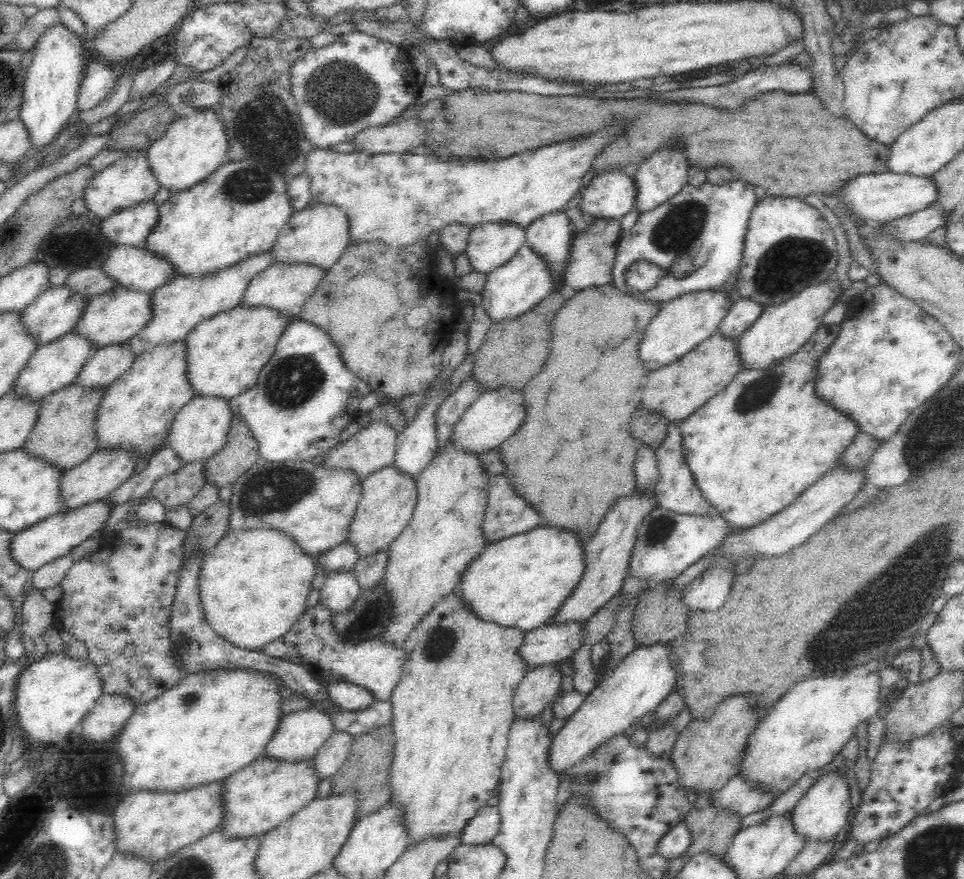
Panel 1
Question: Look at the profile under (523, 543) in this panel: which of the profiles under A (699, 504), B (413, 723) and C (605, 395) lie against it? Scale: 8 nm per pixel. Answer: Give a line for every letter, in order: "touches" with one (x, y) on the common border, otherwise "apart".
A: apart
B: touches (479, 617)
C: touches (564, 528)

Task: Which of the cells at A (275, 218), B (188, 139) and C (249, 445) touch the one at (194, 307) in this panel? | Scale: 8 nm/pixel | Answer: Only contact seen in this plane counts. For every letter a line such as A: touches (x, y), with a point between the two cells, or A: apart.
A: touches (222, 268)
B: apart
C: apart

